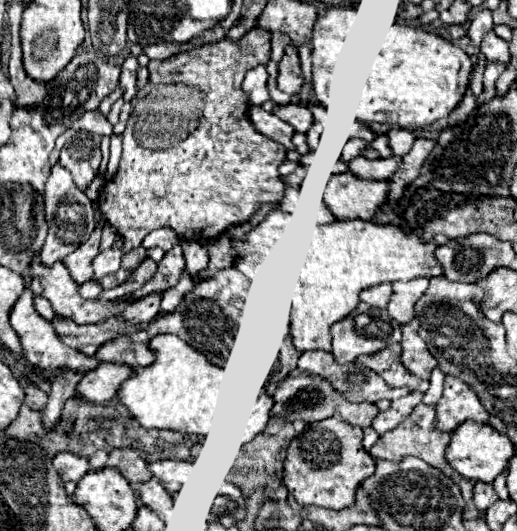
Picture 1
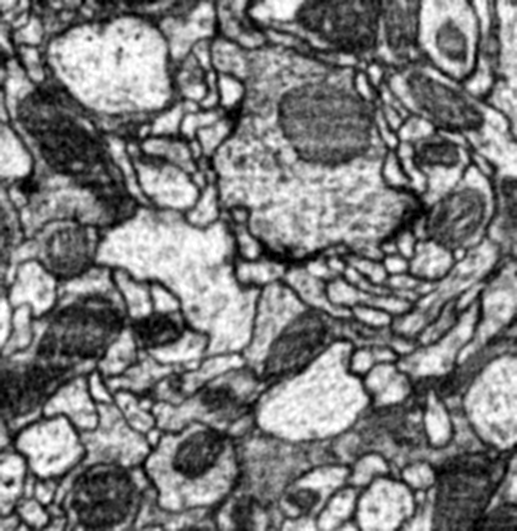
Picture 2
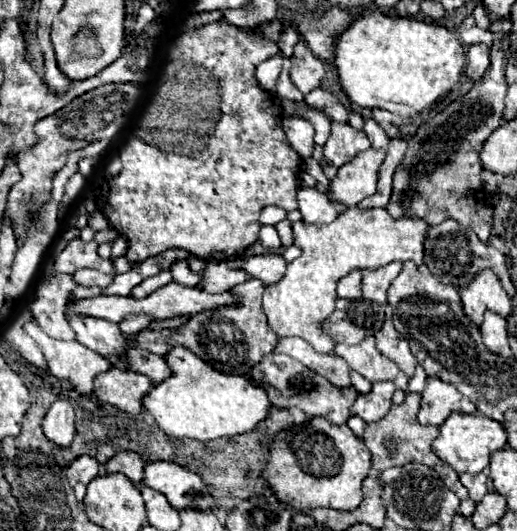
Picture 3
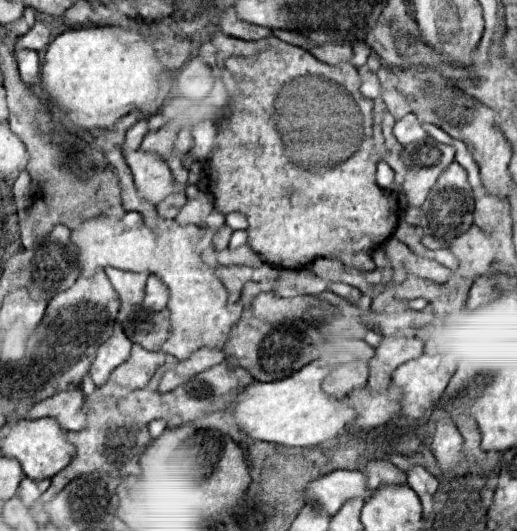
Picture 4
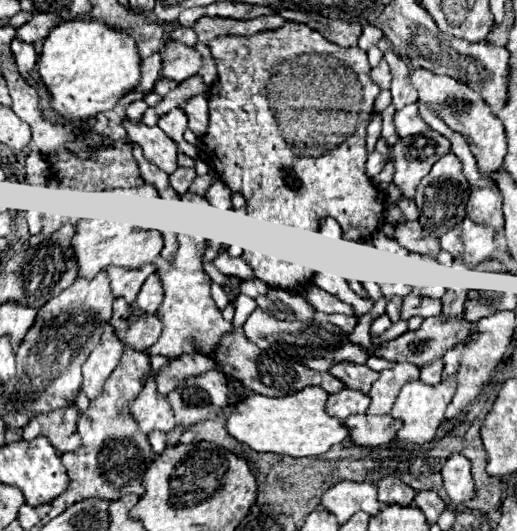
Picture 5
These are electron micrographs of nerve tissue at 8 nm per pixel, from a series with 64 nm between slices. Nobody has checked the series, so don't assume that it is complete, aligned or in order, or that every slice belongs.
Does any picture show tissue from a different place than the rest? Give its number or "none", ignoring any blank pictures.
none

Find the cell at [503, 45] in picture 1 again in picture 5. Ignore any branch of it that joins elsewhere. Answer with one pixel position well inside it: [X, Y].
[40, 26]

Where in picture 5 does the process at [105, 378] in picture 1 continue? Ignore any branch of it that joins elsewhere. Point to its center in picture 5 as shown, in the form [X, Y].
[372, 430]

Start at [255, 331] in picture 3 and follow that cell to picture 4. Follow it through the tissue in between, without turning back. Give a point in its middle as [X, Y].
[268, 354]

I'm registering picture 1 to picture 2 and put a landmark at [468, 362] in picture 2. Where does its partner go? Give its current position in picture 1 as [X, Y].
[18, 361]

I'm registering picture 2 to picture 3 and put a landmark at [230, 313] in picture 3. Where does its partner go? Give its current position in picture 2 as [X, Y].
[286, 317]

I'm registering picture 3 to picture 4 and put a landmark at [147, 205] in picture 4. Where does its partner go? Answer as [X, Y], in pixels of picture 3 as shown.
[364, 201]

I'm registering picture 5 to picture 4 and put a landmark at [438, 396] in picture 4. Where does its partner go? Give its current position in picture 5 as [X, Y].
[441, 413]

